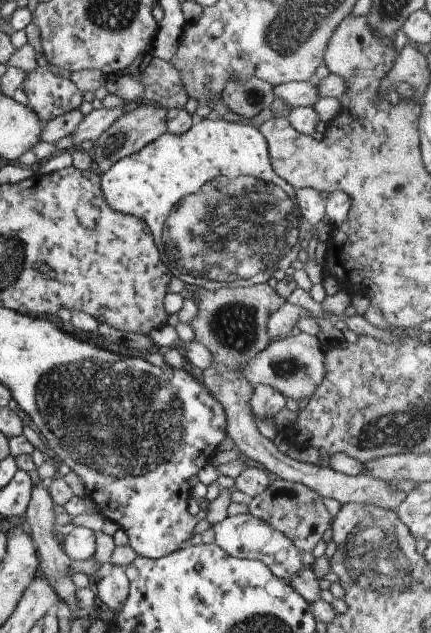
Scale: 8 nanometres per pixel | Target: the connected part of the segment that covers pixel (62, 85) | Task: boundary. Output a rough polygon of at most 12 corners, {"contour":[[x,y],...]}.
{"contour":[[48,67],[21,83],[29,110],[44,125],[78,109],[83,94]]}

